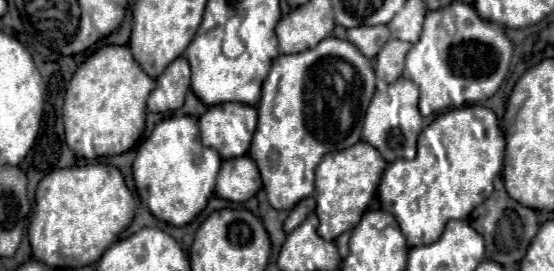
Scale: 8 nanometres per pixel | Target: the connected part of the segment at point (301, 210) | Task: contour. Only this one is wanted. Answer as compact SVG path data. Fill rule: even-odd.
M312 196L300 200L300 202L290 210L290 214L288 214L286 222L284 222L284 232L286 232L286 234L292 232L310 212L314 212L314 208L316 208L316 204L314 204L314 198L312 198Z

